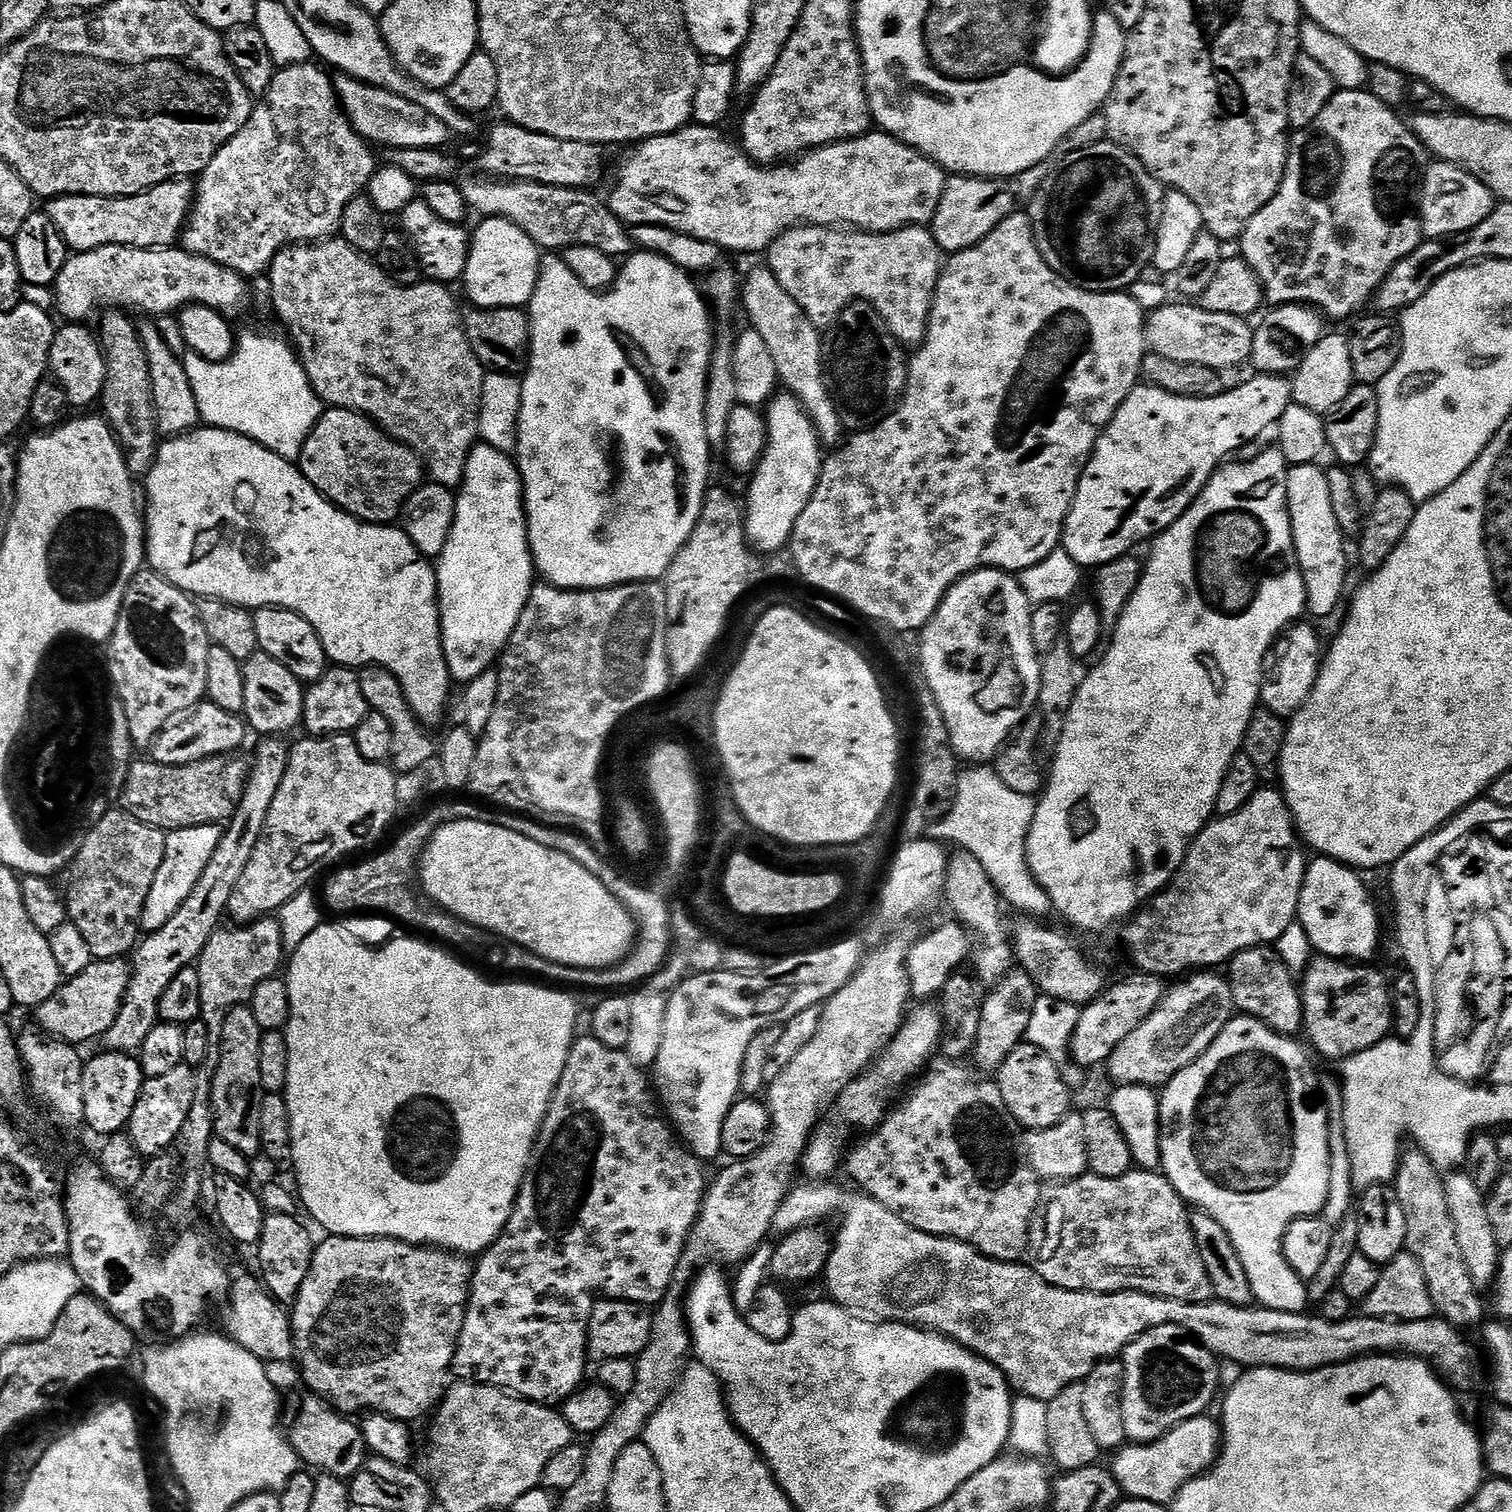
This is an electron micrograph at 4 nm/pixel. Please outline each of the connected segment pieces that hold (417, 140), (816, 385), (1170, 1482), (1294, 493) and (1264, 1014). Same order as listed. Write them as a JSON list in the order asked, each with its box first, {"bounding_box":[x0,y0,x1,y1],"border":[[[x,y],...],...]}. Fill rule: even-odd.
[{"bounding_box":[334,74,450,150],"border":[[[343,74],[337,75],[334,80],[336,96],[352,123],[352,128],[363,140],[373,146],[395,150],[397,148],[423,148],[443,149],[444,143],[450,140],[448,127],[442,122],[442,118],[434,118],[430,110],[422,110],[418,102],[410,102],[398,94],[390,94],[390,90],[382,90],[378,86],[364,84],[361,80],[355,80]]]},{"bounding_box":[742,266,846,445],"border":[[[766,266],[754,269],[745,280],[743,277],[742,312],[743,308],[745,314],[748,315],[749,322],[752,323],[749,324],[751,331],[762,334],[762,339],[766,341],[766,347],[769,348],[770,354],[774,357],[774,366],[778,366],[780,384],[793,396],[796,396],[801,406],[806,409],[808,417],[811,418],[812,424],[816,428],[816,433],[820,436],[821,445],[839,445],[845,439],[846,429],[828,393],[828,380],[824,371],[824,341],[821,329],[812,325],[810,318],[806,318],[802,306],[798,306],[798,302],[794,302],[794,298],[790,298],[790,294],[786,294],[786,290],[782,290],[782,282],[778,282],[778,278],[774,278],[774,274]]]},{"bounding_box":[1110,1415,1222,1506],"border":[[[1211,1415],[1195,1416],[1174,1426],[1162,1438],[1149,1444],[1125,1443],[1110,1463],[1112,1477],[1118,1482],[1121,1493],[1134,1500],[1145,1500],[1165,1506],[1171,1505],[1176,1493],[1190,1481],[1204,1475],[1220,1455],[1222,1428],[1211,1420]]]},{"bounding_box":[1288,463,1348,617],"border":[[[1319,463],[1297,464],[1288,469],[1288,513],[1292,519],[1296,561],[1304,576],[1309,617],[1334,615],[1344,596],[1344,583],[1348,580],[1348,552],[1344,549],[1346,537],[1338,526],[1338,518],[1334,518],[1327,471],[1320,467]]]},{"bounding_box":[1226,946,1304,1038],"border":[[[1261,946],[1242,950],[1232,957],[1227,965],[1226,979],[1237,1013],[1254,1017],[1270,1030],[1283,1036],[1296,1038],[1301,1035],[1304,1026],[1304,1004],[1300,1000],[1300,984],[1275,947]]]}]

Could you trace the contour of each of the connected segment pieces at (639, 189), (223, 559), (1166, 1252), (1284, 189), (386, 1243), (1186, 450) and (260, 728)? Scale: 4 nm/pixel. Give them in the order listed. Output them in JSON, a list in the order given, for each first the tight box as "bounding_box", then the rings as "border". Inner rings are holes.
[{"bounding_box":[610,123,946,253],"border":[[[698,123],[685,126],[676,132],[668,133],[665,136],[651,137],[642,140],[635,146],[629,147],[616,172],[616,185],[612,188],[612,200],[610,207],[612,213],[623,220],[625,225],[639,226],[642,224],[657,224],[663,228],[672,228],[676,232],[684,232],[687,236],[693,236],[699,240],[705,240],[716,244],[721,250],[728,248],[732,252],[760,252],[767,253],[768,247],[778,239],[784,232],[791,228],[798,228],[810,224],[816,224],[820,228],[834,228],[847,226],[852,230],[861,232],[897,232],[899,228],[918,228],[931,225],[934,214],[938,210],[938,202],[942,202],[942,190],[946,173],[940,165],[935,164],[930,158],[916,152],[909,144],[901,140],[895,140],[883,130],[870,130],[865,136],[856,136],[852,140],[840,140],[836,144],[828,144],[824,148],[813,148],[811,152],[805,152],[795,162],[784,162],[779,166],[761,166],[755,164],[735,143],[731,144],[723,136],[720,128],[707,128]]]},{"bounding_box":[142,426,450,721],"border":[[[197,426],[191,432],[165,439],[157,447],[152,468],[143,477],[142,492],[146,497],[146,564],[151,571],[166,578],[193,598],[224,600],[228,604],[236,604],[239,608],[249,610],[258,608],[290,610],[306,618],[306,622],[314,626],[318,638],[322,638],[322,646],[333,665],[353,670],[359,670],[365,666],[390,670],[400,683],[408,705],[421,721],[436,720],[443,714],[444,707],[448,704],[450,677],[444,657],[444,647],[440,641],[440,601],[436,594],[436,570],[430,563],[429,557],[422,555],[414,546],[414,542],[410,542],[403,527],[368,524],[365,520],[355,520],[341,508],[334,507],[303,476],[293,461],[274,454],[270,449],[263,448],[261,444],[242,434],[211,426]]]},{"bounding_box":[1034,1170,1213,1304],"border":[[[1133,1170],[1118,1178],[1102,1178],[1085,1174],[1066,1180],[1055,1185],[1052,1193],[1047,1193],[1044,1212],[1044,1237],[1036,1248],[1036,1261],[1034,1267],[1037,1274],[1047,1284],[1058,1286],[1062,1290],[1071,1292],[1145,1292],[1151,1296],[1161,1296],[1167,1300],[1181,1300],[1187,1304],[1202,1304],[1213,1299],[1212,1283],[1206,1274],[1206,1266],[1202,1266],[1202,1257],[1198,1254],[1198,1246],[1194,1246],[1194,1230],[1189,1205],[1174,1190],[1168,1177],[1156,1170]]]},{"bounding_box":[1239,89,1430,321],"border":[[[1361,89],[1338,90],[1330,98],[1326,110],[1322,110],[1322,114],[1318,114],[1318,118],[1310,122],[1310,126],[1291,133],[1288,161],[1278,194],[1274,194],[1274,198],[1270,198],[1270,202],[1262,206],[1262,210],[1258,210],[1254,218],[1250,218],[1243,236],[1239,239],[1241,257],[1260,279],[1260,284],[1264,287],[1265,301],[1269,305],[1307,304],[1308,307],[1323,313],[1329,321],[1348,319],[1351,321],[1357,314],[1365,311],[1363,308],[1367,304],[1369,307],[1373,303],[1377,290],[1382,286],[1386,276],[1390,274],[1390,270],[1394,270],[1394,266],[1402,262],[1402,258],[1406,258],[1422,243],[1420,189],[1424,186],[1424,174],[1430,163],[1430,154],[1412,132],[1411,127],[1405,121],[1403,124],[1396,116],[1399,116],[1397,109],[1378,102],[1378,98],[1374,98],[1372,92]]]},{"bounding_box":[290,1235,474,1422],"border":[[[329,1235],[328,1240],[324,1240],[315,1245],[312,1253],[312,1265],[310,1270],[306,1274],[306,1282],[302,1282],[302,1286],[298,1290],[296,1299],[290,1308],[290,1319],[292,1321],[292,1346],[294,1349],[295,1363],[300,1363],[300,1372],[304,1375],[304,1384],[309,1393],[314,1396],[320,1397],[321,1400],[327,1402],[337,1412],[341,1414],[356,1414],[352,1412],[363,1413],[367,1410],[372,1414],[383,1414],[385,1416],[392,1416],[395,1420],[403,1420],[405,1422],[413,1422],[419,1416],[427,1417],[429,1413],[433,1411],[434,1406],[439,1405],[445,1391],[446,1385],[449,1383],[448,1376],[450,1377],[450,1369],[452,1367],[452,1359],[456,1353],[456,1343],[460,1337],[460,1331],[462,1330],[462,1322],[464,1321],[464,1315],[468,1309],[468,1297],[470,1295],[470,1285],[472,1283],[472,1274],[474,1271],[474,1264],[467,1255],[457,1254],[455,1252],[445,1252],[443,1248],[433,1248],[431,1246],[425,1246],[422,1244],[407,1244],[401,1240],[387,1240],[384,1236],[334,1236]]]},{"bounding_box":[1063,374,1292,570],"border":[[[1256,374],[1242,386],[1220,392],[1214,398],[1182,398],[1157,388],[1133,388],[1112,421],[1104,427],[1084,467],[1064,523],[1063,551],[1068,552],[1076,564],[1096,570],[1101,564],[1129,555],[1135,544],[1159,536],[1195,502],[1209,478],[1231,457],[1228,455],[1254,443],[1267,428],[1268,431],[1275,429],[1290,405],[1292,382],[1282,376]]]},{"bounding_box":[242,651,305,738],"border":[[[257,651],[249,660],[243,661],[244,681],[246,682],[246,706],[242,713],[247,727],[252,728],[264,738],[280,738],[292,727],[301,723],[304,715],[305,685],[282,662],[274,662],[274,658],[265,652]]]}]

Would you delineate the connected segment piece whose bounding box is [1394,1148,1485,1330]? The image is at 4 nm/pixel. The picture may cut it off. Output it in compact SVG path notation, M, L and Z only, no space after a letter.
M1411 1148L1399 1157L1394 1189L1396 1197L1402 1202L1402 1214L1406 1214L1404 1247L1422 1268L1432 1307L1439 1319L1455 1324L1461 1330L1469 1330L1485 1319L1484 1304L1480 1301L1481 1293L1470 1282L1466 1262L1462 1262L1462 1250L1458 1247L1454 1222L1450 1219L1450 1206L1446 1206L1445 1179L1439 1172L1439 1167L1420 1149Z

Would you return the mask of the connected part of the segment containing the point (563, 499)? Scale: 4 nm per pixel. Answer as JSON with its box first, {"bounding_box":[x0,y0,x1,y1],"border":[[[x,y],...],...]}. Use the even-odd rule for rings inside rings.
{"bounding_box":[515,250,714,588],"border":[[[636,250],[623,261],[622,267],[616,273],[616,280],[612,287],[607,290],[593,290],[582,286],[578,278],[566,266],[563,258],[556,254],[544,254],[540,257],[540,277],[536,283],[536,289],[532,299],[526,305],[528,321],[530,322],[530,350],[528,351],[528,368],[522,373],[522,406],[518,418],[518,434],[516,435],[515,459],[518,461],[520,479],[524,485],[524,515],[528,518],[528,549],[532,551],[532,562],[537,573],[540,572],[545,581],[559,588],[613,588],[619,584],[637,584],[643,580],[663,581],[668,568],[674,562],[678,550],[690,538],[698,518],[702,514],[702,502],[704,495],[708,492],[710,481],[708,481],[708,467],[712,464],[714,453],[708,447],[706,438],[706,390],[708,389],[708,371],[712,365],[712,353],[714,351],[714,336],[712,340],[712,316],[709,301],[705,293],[696,289],[696,284],[691,275],[683,272],[674,262],[666,257],[659,256],[653,252]]]}

